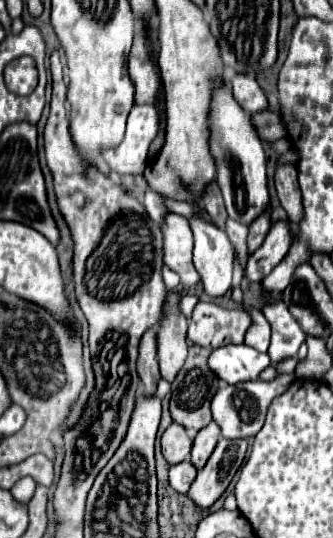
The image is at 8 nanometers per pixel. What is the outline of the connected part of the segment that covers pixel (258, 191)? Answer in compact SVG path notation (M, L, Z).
M226 85L214 91L210 127L212 127L210 149L218 165L216 183L222 191L228 217L244 225L250 225L270 205L268 179L266 179L266 157L264 157L262 143L250 123L250 115L246 115L242 107L238 107L238 101L232 97L232 91Z

